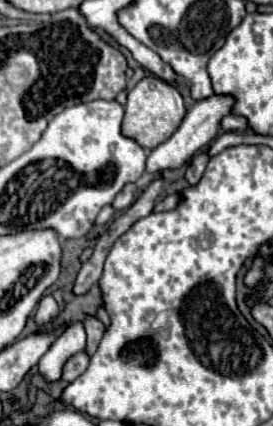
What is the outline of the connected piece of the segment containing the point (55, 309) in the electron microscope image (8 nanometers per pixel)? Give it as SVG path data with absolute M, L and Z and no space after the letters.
M47 294L47 296L43 296L41 298L41 302L39 302L39 308L37 308L37 312L35 312L35 322L37 324L49 324L49 322L53 322L55 318L57 318L57 314L59 314L59 306L57 306L57 302L55 302L55 298L51 296L51 294Z

